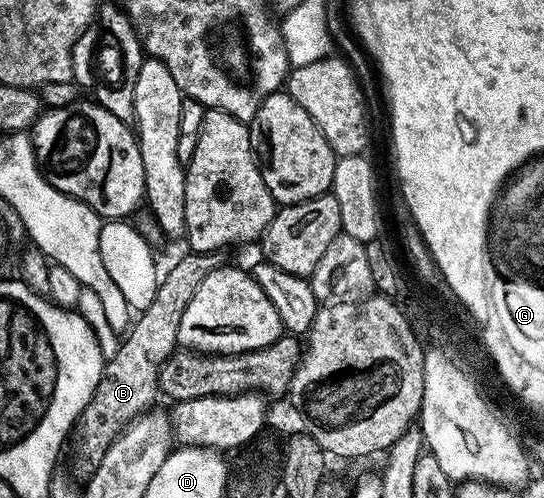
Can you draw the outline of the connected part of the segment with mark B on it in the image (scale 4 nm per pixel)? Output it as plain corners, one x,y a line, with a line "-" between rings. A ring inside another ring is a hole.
188,251
171,269
162,273
157,290
153,294
153,302
144,312
138,313
130,325
129,331
122,337
119,349
103,365
101,382
97,382
97,390
93,398
79,415
77,427
73,432
75,449
71,452
71,468
69,472
76,481
86,482
101,466
101,458
105,458
105,450
113,446
113,442
127,428
127,425
152,407
159,391
159,368
172,352
176,351
179,339
177,329
181,327
181,317
185,314
185,306
189,306
193,294
197,294
197,286
205,282
205,274
215,268
224,267
224,253

